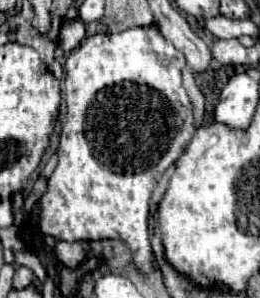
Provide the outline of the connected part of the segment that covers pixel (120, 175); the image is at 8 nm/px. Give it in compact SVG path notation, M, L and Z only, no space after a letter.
M155 25L129 27L125 31L101 31L87 37L65 61L67 115L61 127L59 163L49 177L49 189L41 197L41 231L57 241L95 241L121 239L133 255L141 273L151 273L153 251L149 241L147 217L151 193L163 171L177 161L195 133L193 105L181 83L185 57L177 51Z

